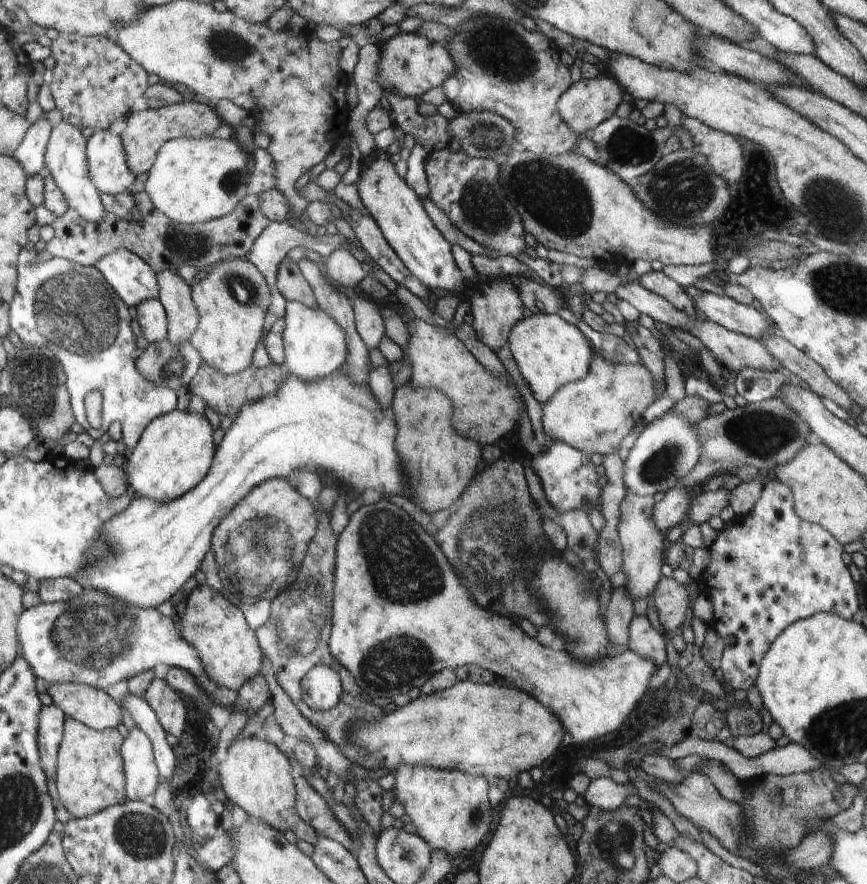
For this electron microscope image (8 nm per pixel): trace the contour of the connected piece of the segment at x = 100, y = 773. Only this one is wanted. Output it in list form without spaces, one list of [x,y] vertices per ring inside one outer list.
[[[67,717],[65,723],[66,742],[61,742],[54,780],[56,800],[66,808],[71,818],[89,817],[110,805],[126,802],[124,759],[120,758],[120,745],[125,738],[118,728],[94,730],[72,717]]]

